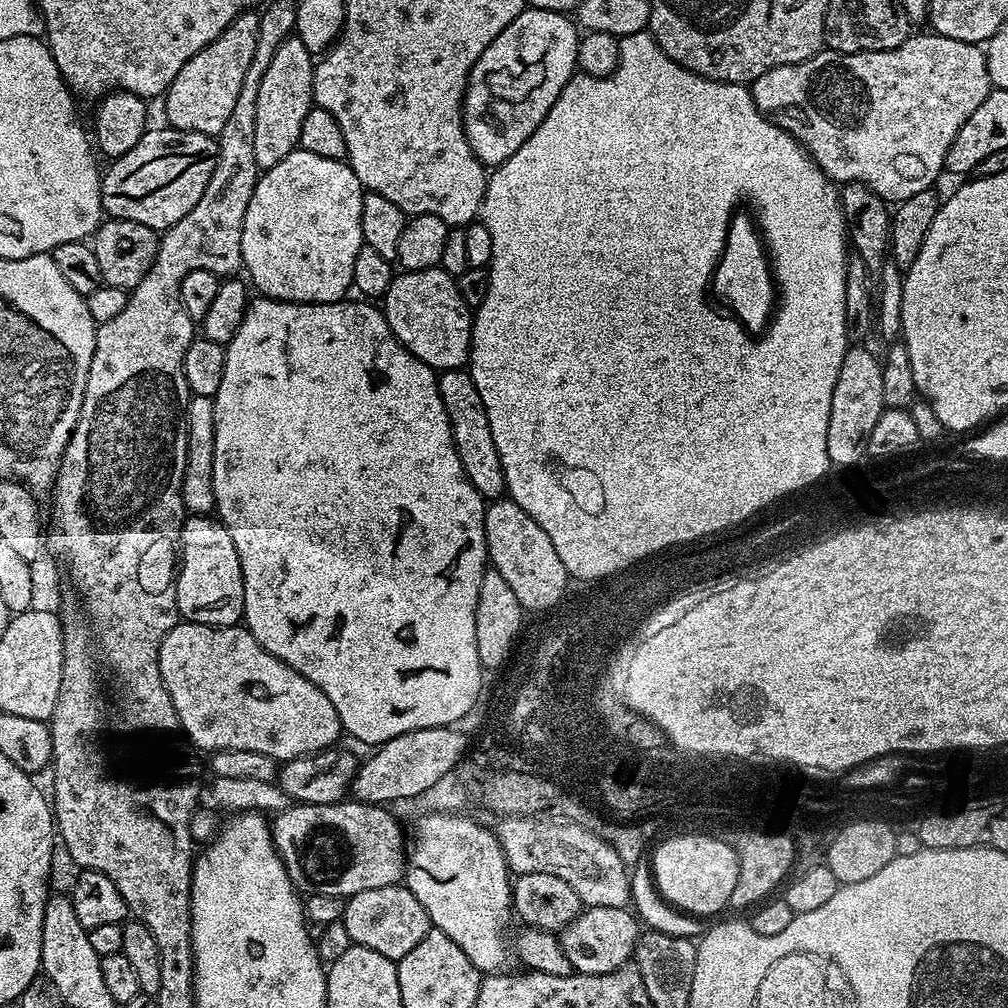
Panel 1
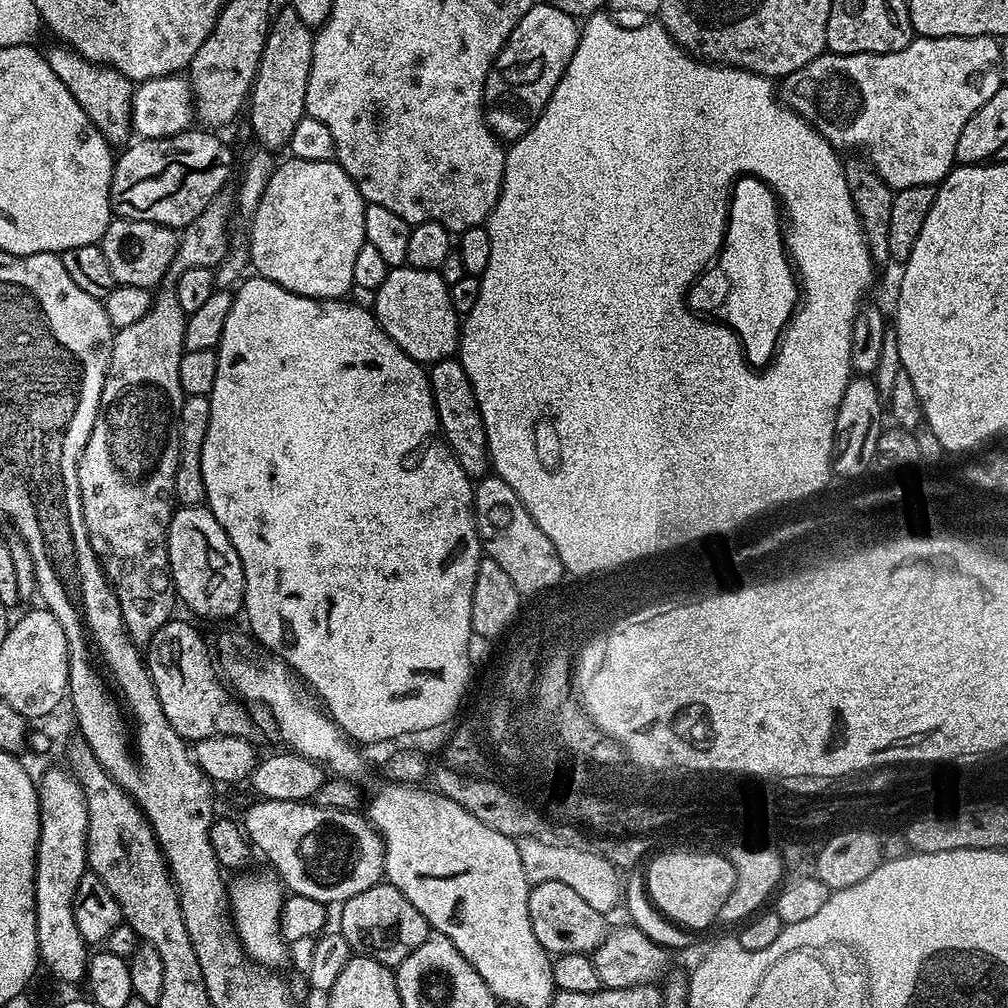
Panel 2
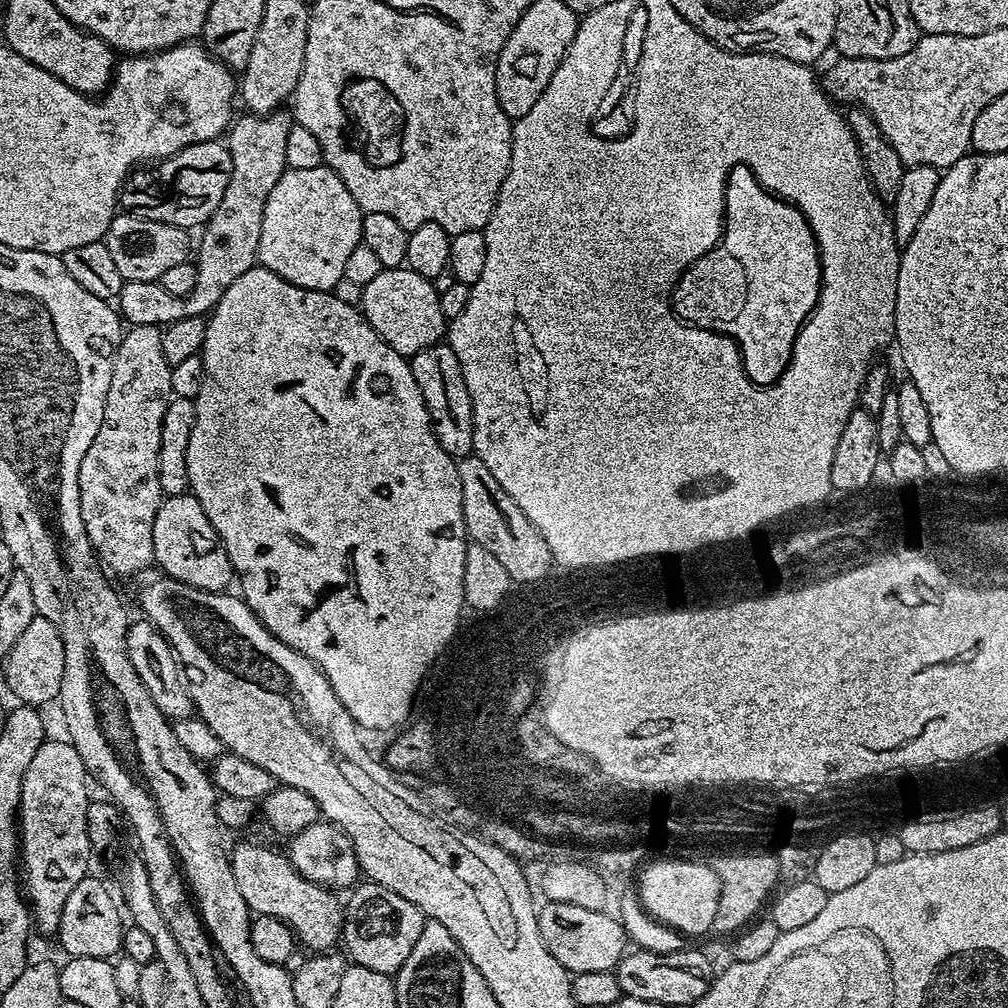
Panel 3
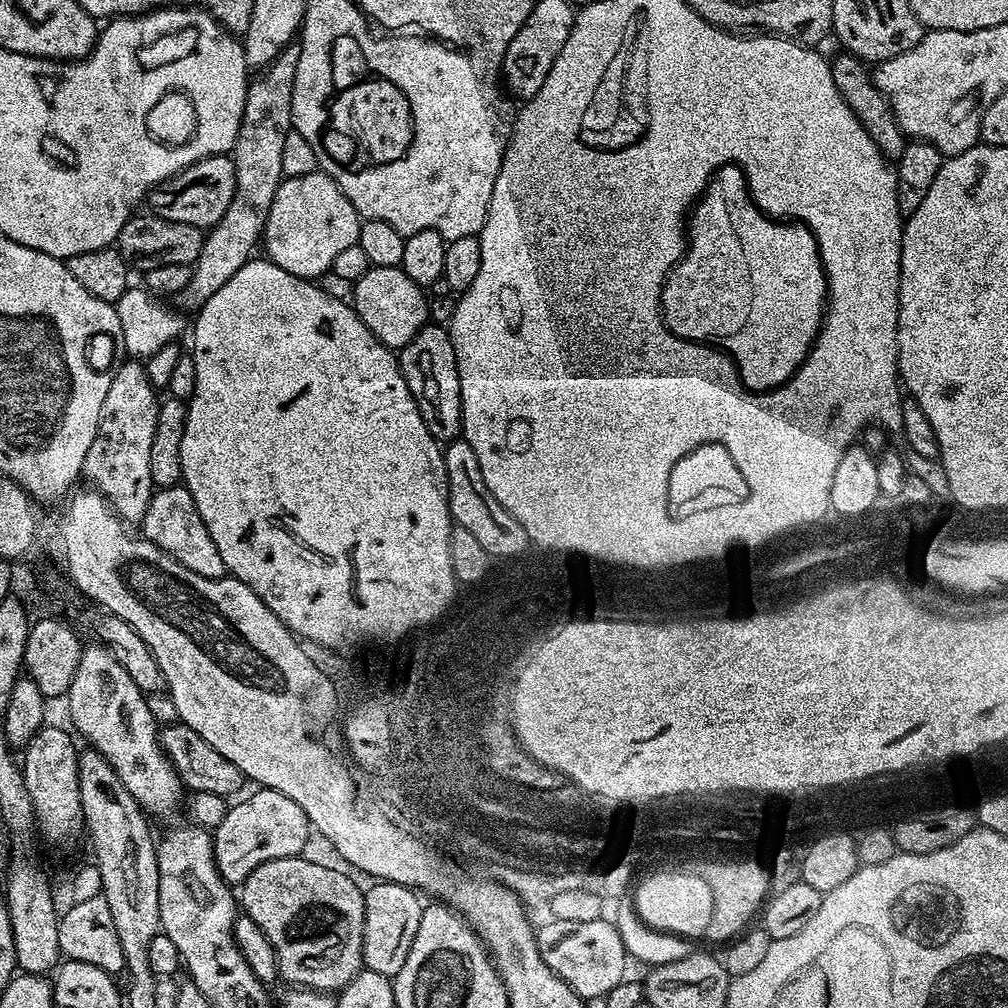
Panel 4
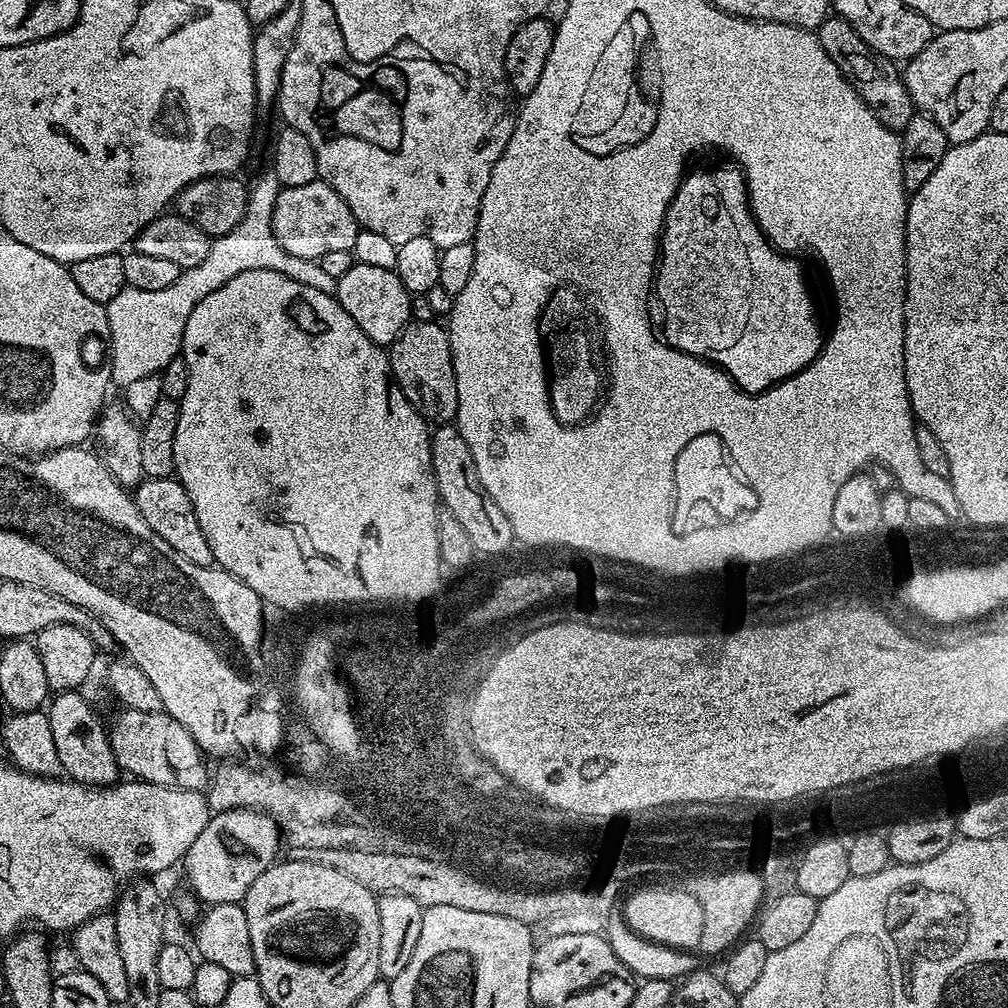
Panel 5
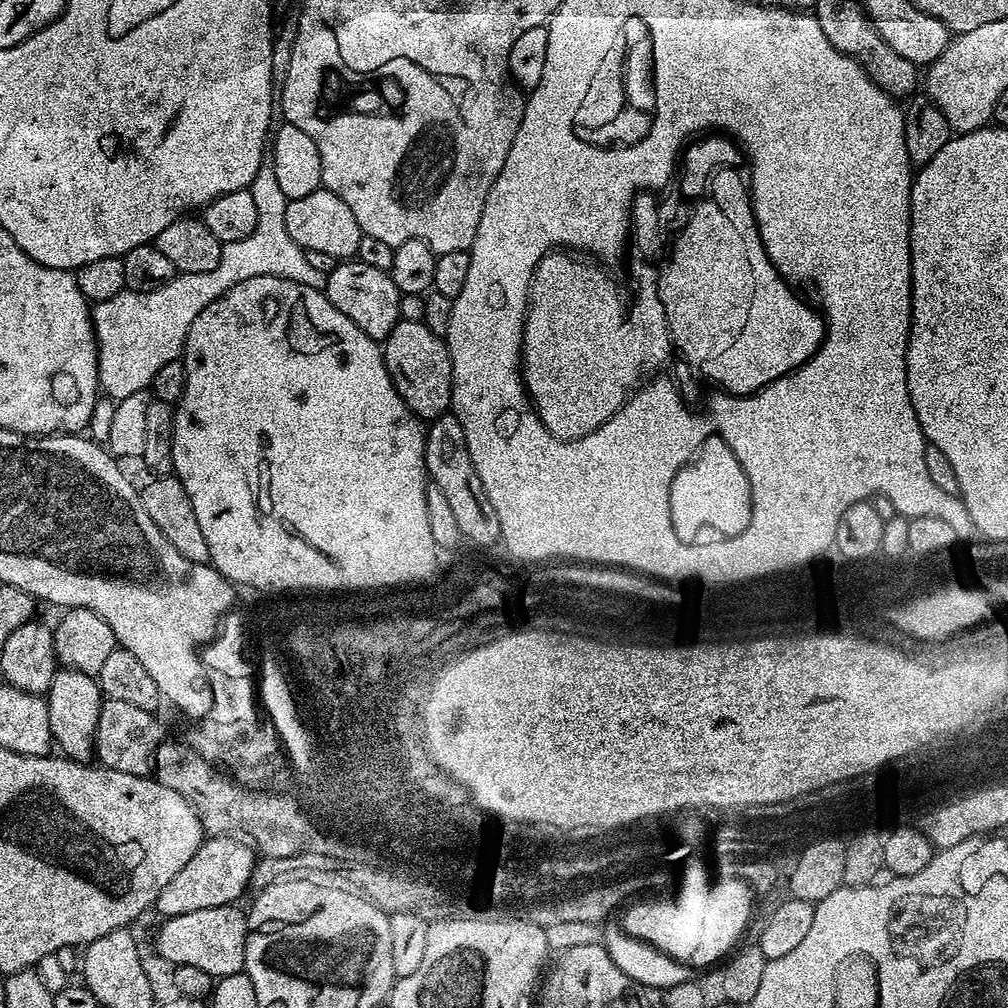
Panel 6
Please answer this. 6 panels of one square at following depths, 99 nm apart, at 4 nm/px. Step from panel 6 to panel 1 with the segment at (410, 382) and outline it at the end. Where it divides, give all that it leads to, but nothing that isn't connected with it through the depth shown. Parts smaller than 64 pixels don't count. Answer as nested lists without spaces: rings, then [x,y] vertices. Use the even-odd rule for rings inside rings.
[[[458,368],[441,371],[438,379],[442,402],[446,406],[446,414],[452,423],[452,437],[470,482],[485,498],[503,497],[506,489],[502,462],[498,458],[498,450],[494,446],[494,438],[490,434],[490,422],[486,418],[486,410],[482,406],[482,397],[478,395],[478,386],[474,386],[472,376],[468,371]]]

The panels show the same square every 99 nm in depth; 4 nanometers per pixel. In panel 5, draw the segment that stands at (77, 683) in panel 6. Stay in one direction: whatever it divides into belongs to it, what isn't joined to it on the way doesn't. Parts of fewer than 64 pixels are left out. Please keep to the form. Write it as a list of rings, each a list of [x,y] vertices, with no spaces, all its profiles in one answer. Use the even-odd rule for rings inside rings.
[[[83,691],[61,692],[51,697],[46,711],[50,730],[54,733],[54,746],[63,775],[79,784],[91,784],[93,788],[106,788],[121,779],[120,767],[116,764],[109,729],[104,728],[98,713],[83,696]]]

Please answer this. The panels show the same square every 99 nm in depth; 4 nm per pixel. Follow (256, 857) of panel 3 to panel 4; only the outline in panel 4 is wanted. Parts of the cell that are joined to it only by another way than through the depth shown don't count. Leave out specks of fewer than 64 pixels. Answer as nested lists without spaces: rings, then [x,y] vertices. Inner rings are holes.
[[[298,855],[262,862],[242,883],[238,904],[243,915],[257,923],[273,947],[281,981],[285,980],[288,986],[336,994],[364,968],[364,892],[346,873],[304,859],[303,855]]]

